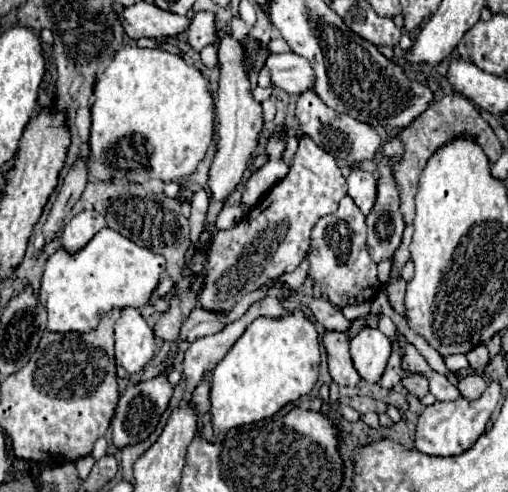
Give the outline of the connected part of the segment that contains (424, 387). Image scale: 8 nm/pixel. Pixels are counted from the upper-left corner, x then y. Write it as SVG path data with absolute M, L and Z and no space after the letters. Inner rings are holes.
M406 375L401 382L408 389L408 393L414 397L428 395L428 379L424 375Z

